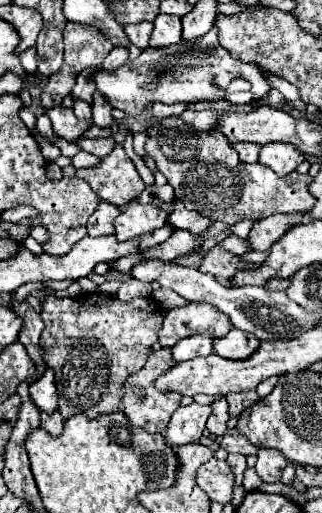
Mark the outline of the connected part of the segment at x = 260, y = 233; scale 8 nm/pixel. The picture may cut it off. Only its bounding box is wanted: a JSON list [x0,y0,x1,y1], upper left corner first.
[247,214,305,252]

